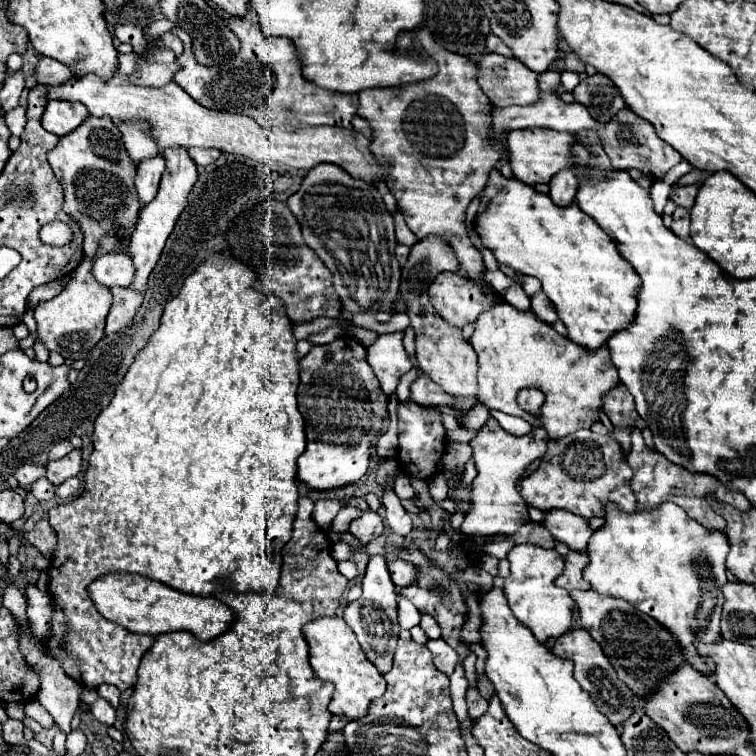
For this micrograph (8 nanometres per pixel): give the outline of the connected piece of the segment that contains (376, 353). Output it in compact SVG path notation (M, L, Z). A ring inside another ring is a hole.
M402 332L382 334L368 348L368 364L372 366L386 396L392 396L396 392L400 376L412 368L412 362L402 346L402 338Z

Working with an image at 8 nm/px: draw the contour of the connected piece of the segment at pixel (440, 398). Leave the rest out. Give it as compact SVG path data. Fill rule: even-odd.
M420 374L412 384L410 384L410 400L420 404L420 406L450 406L454 404L454 396L446 394L442 388L438 388L438 384L434 384L434 380L430 380L430 376Z

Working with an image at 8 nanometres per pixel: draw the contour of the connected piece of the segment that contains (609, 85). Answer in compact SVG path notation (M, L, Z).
M594 74L584 78L576 88L574 88L574 100L582 106L588 108L590 116L598 122L612 120L626 104L614 86L614 82L608 80L604 74Z

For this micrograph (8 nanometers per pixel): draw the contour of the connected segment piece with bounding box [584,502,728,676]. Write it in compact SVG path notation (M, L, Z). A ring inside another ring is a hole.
M666 502L656 510L640 510L636 514L618 512L616 506L610 506L606 508L606 526L596 530L588 542L590 564L584 570L584 580L598 594L622 598L664 628L670 628L678 646L686 652L686 662L710 676L714 664L698 654L694 638L698 634L702 634L702 642L718 642L722 638L722 586L728 582L726 556L726 536L706 530L676 504Z

